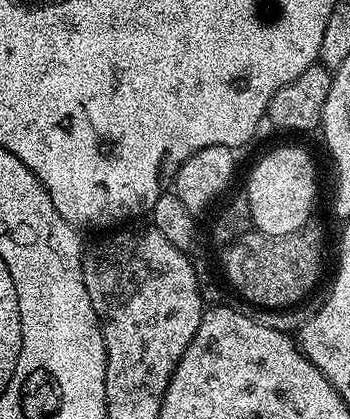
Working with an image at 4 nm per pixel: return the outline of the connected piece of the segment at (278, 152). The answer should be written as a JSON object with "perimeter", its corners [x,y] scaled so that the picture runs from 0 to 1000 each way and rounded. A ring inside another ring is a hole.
{"perimeter":[[[837,344],[780,353],[714,406],[706,465],[731,551],[766,563],[857,554],[886,532],[883,513],[906,477],[906,401],[891,377]]]}

